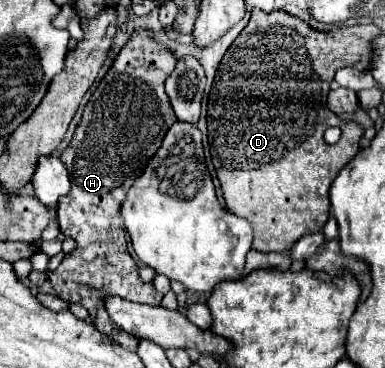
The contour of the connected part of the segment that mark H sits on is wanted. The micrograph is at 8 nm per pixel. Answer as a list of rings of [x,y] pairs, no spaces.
[[[135,29],[93,91],[91,101],[87,101],[73,139],[59,157],[69,171],[71,191],[59,197],[57,219],[61,233],[73,237],[77,247],[73,253],[65,255],[53,273],[49,273],[49,283],[57,297],[67,303],[81,303],[101,333],[131,351],[135,351],[139,339],[127,333],[115,333],[117,327],[107,317],[103,297],[119,295],[129,301],[151,305],[159,305],[163,297],[151,283],[143,283],[137,275],[137,265],[127,251],[119,205],[123,203],[127,189],[159,149],[167,129],[177,121],[163,89],[175,63],[175,51],[157,41],[151,29]]]

